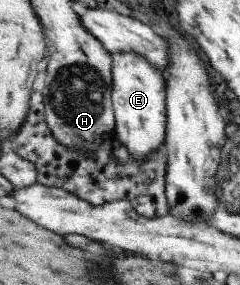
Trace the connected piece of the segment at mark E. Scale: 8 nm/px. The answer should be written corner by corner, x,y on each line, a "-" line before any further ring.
112,52
113,55
113,77
114,89
112,93
114,107
116,108
116,129
117,138
121,140
135,158
149,158
155,150
162,149
166,144
167,137
167,83
163,72
153,63
148,63
147,57
137,52

